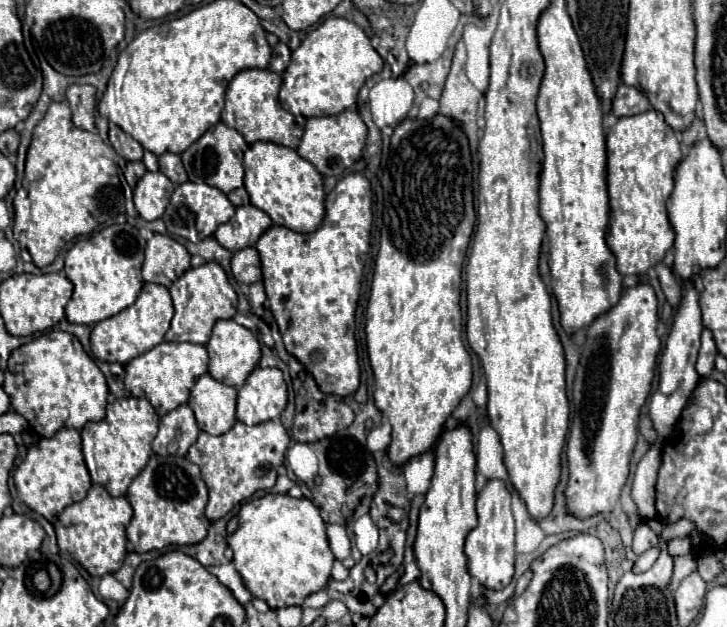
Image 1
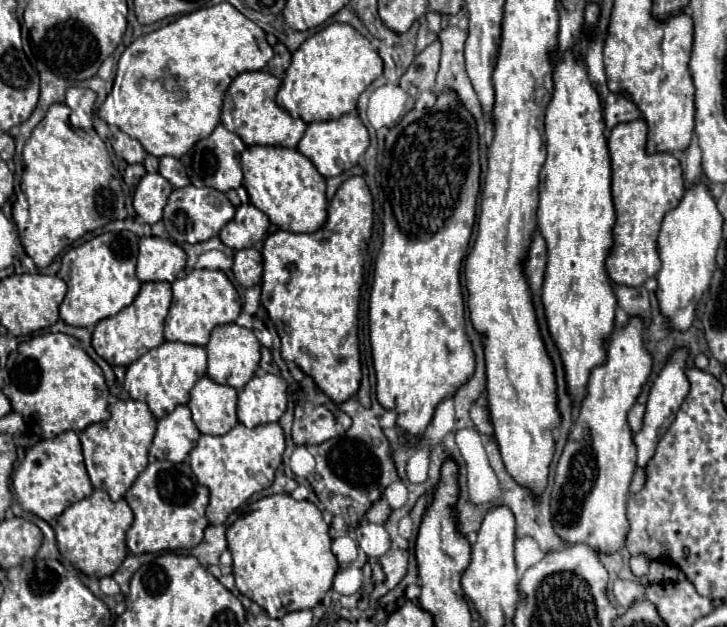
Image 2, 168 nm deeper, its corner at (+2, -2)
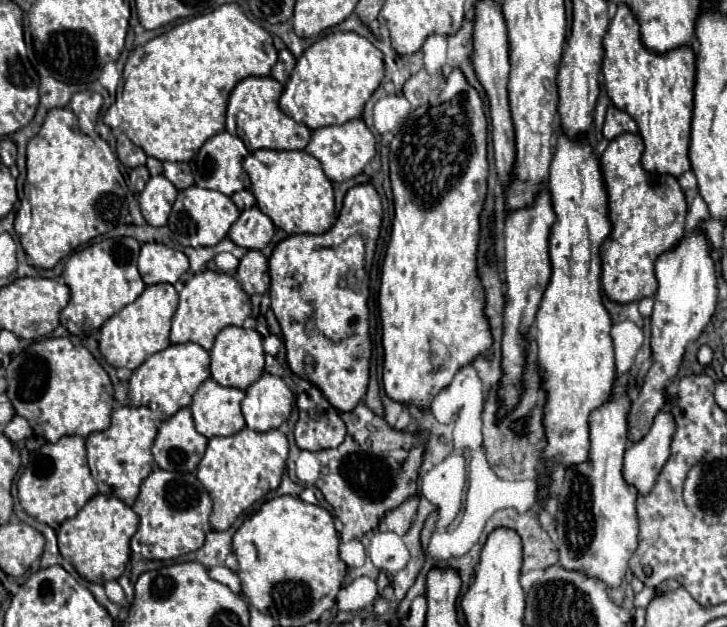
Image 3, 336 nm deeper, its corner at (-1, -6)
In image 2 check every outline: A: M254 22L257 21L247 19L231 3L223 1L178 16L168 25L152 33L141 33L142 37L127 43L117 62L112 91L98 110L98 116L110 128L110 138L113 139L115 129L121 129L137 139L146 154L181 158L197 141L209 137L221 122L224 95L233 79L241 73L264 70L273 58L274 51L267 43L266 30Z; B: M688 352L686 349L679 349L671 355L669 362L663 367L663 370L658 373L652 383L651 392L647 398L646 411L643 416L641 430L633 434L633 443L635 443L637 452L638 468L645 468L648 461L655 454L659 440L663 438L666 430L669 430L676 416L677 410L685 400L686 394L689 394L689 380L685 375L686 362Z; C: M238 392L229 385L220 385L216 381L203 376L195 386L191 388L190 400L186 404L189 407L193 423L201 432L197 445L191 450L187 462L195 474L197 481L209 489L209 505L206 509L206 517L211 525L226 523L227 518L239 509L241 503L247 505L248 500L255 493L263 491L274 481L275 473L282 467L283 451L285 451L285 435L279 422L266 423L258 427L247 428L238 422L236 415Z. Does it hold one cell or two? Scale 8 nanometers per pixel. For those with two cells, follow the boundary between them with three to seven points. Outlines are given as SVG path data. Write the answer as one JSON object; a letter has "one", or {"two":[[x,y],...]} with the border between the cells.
{"A":"one","B":"one","C":{"two":[[238,422],[223,434],[202,434]]}}

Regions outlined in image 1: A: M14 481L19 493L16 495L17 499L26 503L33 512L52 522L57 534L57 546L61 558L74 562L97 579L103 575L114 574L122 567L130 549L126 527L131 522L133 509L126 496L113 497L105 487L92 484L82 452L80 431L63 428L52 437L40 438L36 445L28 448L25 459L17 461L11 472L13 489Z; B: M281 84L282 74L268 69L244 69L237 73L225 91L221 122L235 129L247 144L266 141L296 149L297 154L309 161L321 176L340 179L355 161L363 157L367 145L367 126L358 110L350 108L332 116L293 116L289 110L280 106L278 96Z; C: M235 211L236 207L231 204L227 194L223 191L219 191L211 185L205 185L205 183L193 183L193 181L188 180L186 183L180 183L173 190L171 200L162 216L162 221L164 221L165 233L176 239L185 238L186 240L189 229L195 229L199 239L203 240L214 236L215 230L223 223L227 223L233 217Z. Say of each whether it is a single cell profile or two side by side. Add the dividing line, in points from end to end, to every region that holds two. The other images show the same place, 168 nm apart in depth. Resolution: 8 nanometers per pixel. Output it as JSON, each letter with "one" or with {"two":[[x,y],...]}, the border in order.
{"A":{"two":[[92,484],[83,498],[69,504],[53,522]]},"B":{"two":[[306,118],[303,134],[296,148]]},"C":"one"}

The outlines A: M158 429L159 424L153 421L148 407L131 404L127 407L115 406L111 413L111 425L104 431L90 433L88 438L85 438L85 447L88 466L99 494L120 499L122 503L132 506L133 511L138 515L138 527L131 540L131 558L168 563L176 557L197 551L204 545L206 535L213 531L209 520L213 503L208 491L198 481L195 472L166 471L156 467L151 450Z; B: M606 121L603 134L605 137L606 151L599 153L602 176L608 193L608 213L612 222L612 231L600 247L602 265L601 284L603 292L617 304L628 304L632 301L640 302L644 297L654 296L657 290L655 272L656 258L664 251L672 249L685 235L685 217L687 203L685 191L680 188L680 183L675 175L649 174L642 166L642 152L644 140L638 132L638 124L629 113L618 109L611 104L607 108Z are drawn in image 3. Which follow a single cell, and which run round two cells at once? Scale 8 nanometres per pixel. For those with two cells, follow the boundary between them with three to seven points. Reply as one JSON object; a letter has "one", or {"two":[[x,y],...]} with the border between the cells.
{"A":{"two":[[155,466],[140,483],[133,506]]},"B":{"two":[[638,134],[635,132],[621,132],[606,141]]}}

